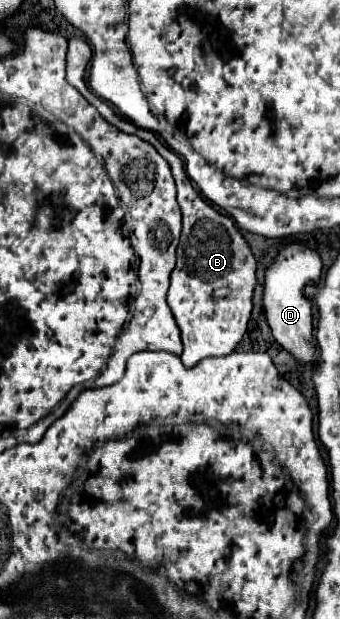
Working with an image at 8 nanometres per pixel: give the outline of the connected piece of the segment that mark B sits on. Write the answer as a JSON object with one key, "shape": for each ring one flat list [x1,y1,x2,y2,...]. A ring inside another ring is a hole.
{"shape":[[72,38,68,44,68,64,66,64,66,80,72,84,102,116,106,122,116,126,126,134,134,134,148,144,152,144,170,164,176,188,178,188,178,204,182,210,182,236,178,246,178,262,172,270,170,288,168,288,168,306,176,318,176,324,182,332,182,364,186,368,194,368,202,358,208,356,226,356,236,344,242,340,250,312,252,312,252,292,256,286,256,260,242,238,236,224,216,212,210,204,202,200,202,196,194,190,190,178,184,172,182,160,168,146,164,146,150,130,138,128,118,116,114,108,110,108,104,100,94,96,94,92,86,84,86,66,92,58,92,48,82,38]]}

